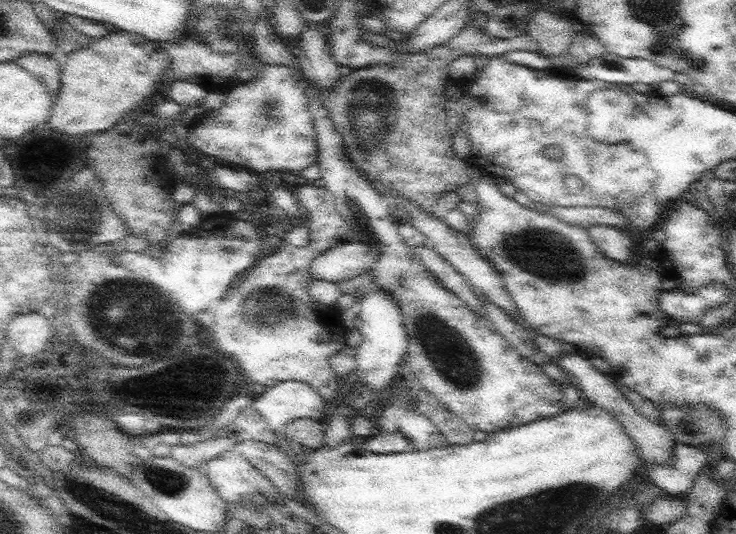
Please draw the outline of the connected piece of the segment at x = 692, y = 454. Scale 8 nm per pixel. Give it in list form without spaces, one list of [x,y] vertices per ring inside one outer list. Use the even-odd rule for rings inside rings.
[[[676,443],[672,448],[671,462],[645,464],[647,474],[666,494],[684,496],[692,489],[696,476],[702,472],[704,465],[712,463],[716,458],[715,450]]]

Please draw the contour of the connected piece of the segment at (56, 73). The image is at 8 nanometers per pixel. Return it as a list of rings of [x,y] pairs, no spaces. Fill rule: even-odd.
[[[29,53],[24,54],[17,61],[28,72],[32,72],[40,78],[40,82],[43,82],[44,86],[48,88],[51,96],[56,97],[58,95],[60,92],[61,65],[56,61],[56,58],[53,58],[52,55]]]

